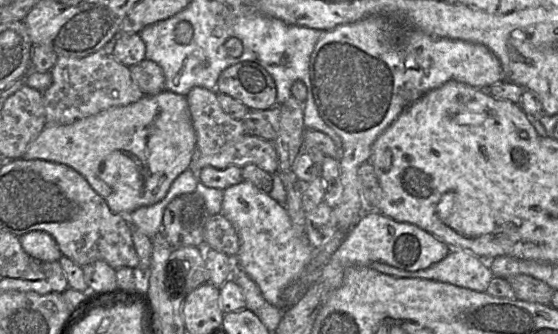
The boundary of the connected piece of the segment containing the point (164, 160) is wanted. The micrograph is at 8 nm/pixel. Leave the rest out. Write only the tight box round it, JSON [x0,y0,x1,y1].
[22,90,196,215]

